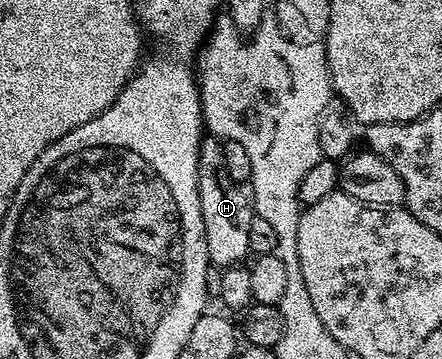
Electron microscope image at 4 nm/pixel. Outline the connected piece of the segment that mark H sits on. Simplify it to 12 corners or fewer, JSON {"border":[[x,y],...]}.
{"border":[[202,138],[199,205],[209,262],[251,252],[255,200],[233,180],[216,138]]}

